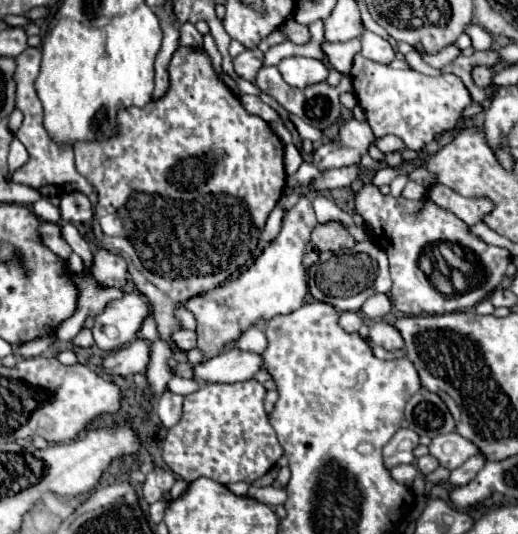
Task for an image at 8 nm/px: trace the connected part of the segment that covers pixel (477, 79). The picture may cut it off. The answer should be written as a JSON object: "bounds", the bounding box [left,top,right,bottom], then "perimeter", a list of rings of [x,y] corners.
{"bounds":[472,66,492,88],"perimeter":[[[474,66],[472,68],[472,80],[480,88],[488,88],[492,84],[492,70],[488,66]]]}

